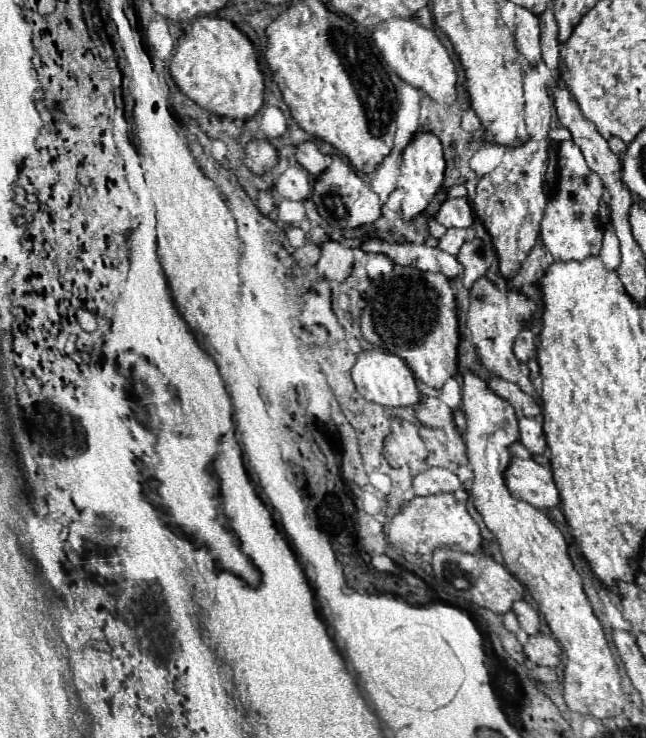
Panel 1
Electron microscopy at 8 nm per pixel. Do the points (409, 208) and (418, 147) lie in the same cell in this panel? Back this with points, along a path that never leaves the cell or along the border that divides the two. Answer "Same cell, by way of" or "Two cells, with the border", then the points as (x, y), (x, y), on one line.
Same cell, by way of (414, 192), (422, 178)

